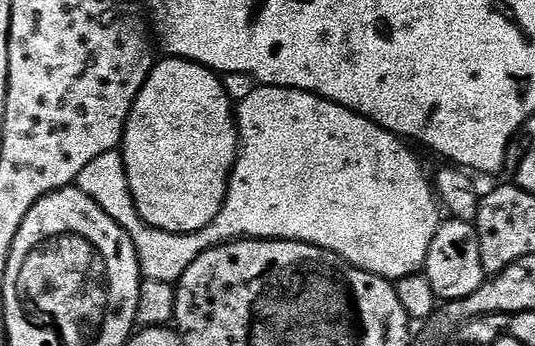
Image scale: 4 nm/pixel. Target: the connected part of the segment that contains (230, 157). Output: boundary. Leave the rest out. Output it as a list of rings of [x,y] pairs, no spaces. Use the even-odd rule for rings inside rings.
[[[165,56],[154,65],[149,72],[149,79],[143,84],[133,106],[129,109],[129,118],[125,121],[125,131],[121,133],[121,144],[119,153],[125,165],[125,180],[129,185],[129,196],[131,205],[138,218],[146,226],[153,227],[154,230],[164,230],[167,234],[193,234],[201,230],[208,224],[210,219],[221,210],[221,205],[225,199],[225,187],[230,170],[233,169],[233,161],[237,158],[237,131],[235,120],[231,111],[231,102],[225,95],[225,90],[221,87],[222,79],[206,66],[199,65],[198,62],[188,62],[185,58],[174,58]]]

